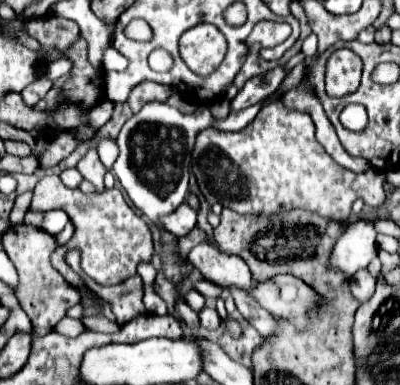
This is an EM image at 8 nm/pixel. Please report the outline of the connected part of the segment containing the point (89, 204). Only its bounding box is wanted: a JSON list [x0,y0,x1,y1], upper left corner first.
[31,174,153,286]

